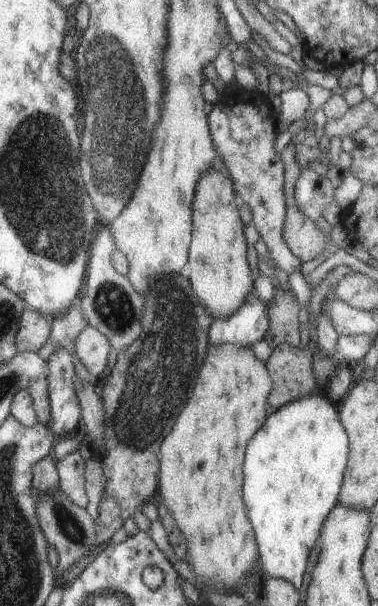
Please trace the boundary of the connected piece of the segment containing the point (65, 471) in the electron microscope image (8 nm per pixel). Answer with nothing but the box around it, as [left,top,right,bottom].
[55,449,89,508]

